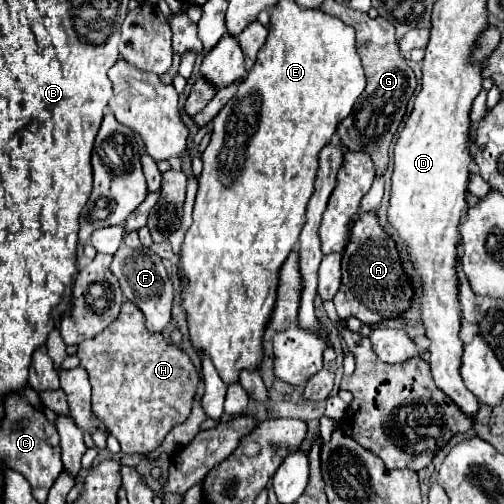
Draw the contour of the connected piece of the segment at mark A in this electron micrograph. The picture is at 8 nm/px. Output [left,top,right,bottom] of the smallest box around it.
[334,212,414,324]

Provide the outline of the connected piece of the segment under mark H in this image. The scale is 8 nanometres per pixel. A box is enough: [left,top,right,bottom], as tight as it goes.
[78,300,198,452]

